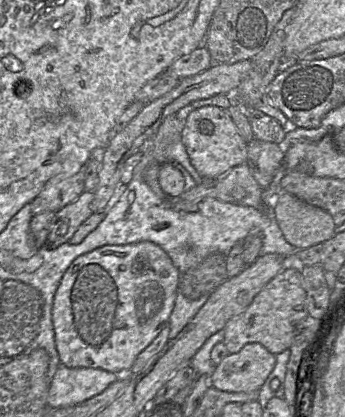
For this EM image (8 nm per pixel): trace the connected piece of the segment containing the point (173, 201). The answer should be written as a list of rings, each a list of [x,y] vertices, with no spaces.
[[[247,163],[232,168],[221,177],[205,179],[178,197],[166,199],[169,199],[170,208],[173,210],[195,212],[198,204],[206,198],[267,209],[263,206],[263,189],[254,179]]]

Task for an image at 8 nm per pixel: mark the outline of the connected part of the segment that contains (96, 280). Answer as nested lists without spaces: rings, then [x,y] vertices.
[[[152,242],[106,245],[77,257],[55,292],[52,324],[60,364],[128,374],[138,355],[168,325],[181,273]]]

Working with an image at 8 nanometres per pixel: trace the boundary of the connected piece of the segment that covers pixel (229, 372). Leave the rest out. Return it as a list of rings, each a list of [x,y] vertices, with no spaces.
[[[258,343],[245,345],[238,353],[230,354],[217,365],[210,376],[210,384],[229,393],[250,393],[260,390],[275,367],[276,356]]]

